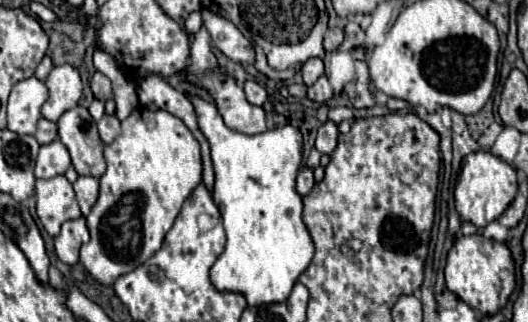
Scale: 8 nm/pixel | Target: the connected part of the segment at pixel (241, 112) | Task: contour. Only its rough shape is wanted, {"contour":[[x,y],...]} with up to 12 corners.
{"contour":[[203,25],[185,79],[205,89],[225,125],[265,131],[265,111],[217,63]]}

